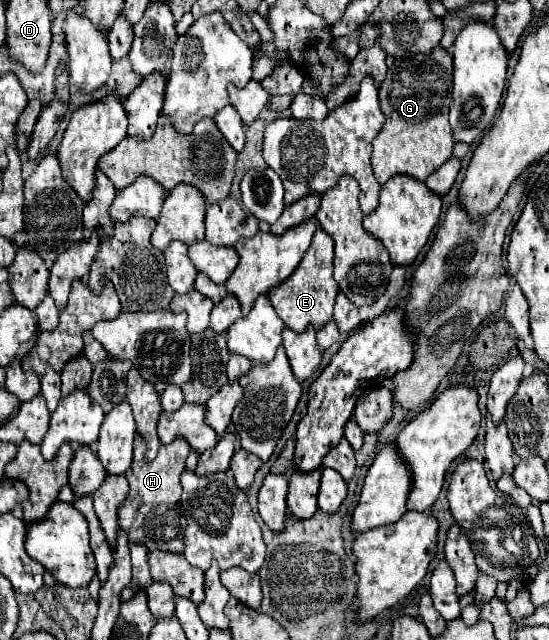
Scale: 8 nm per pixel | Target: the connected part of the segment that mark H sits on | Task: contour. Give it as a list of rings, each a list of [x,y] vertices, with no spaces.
[[[141,435],[135,437],[135,451],[133,451],[133,463],[125,471],[125,477],[129,481],[129,493],[119,507],[119,525],[129,531],[129,539],[135,543],[147,545],[149,551],[161,549],[161,551],[177,551],[183,553],[183,529],[187,527],[187,521],[179,507],[181,497],[181,485],[179,485],[179,473],[185,469],[185,459],[189,455],[189,445],[185,439],[175,437],[171,443],[161,445],[159,453],[153,461],[145,461],[145,439]]]

